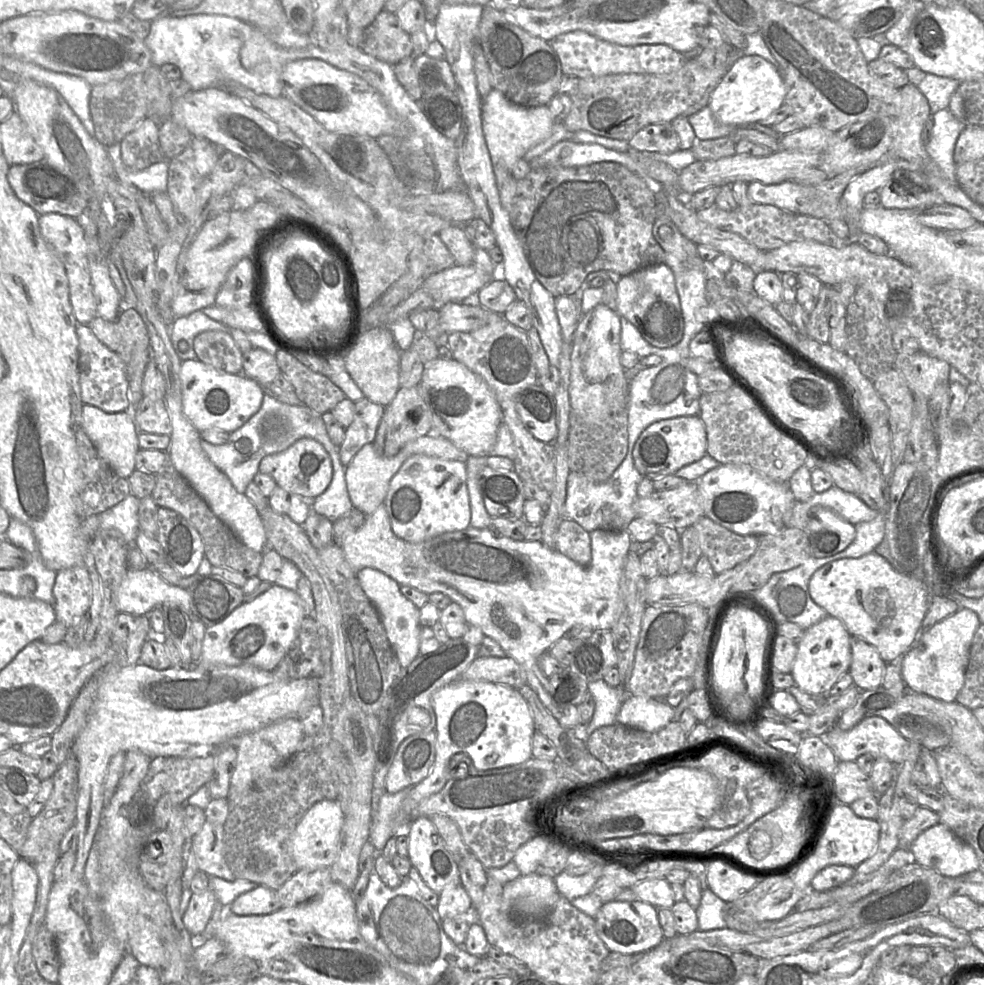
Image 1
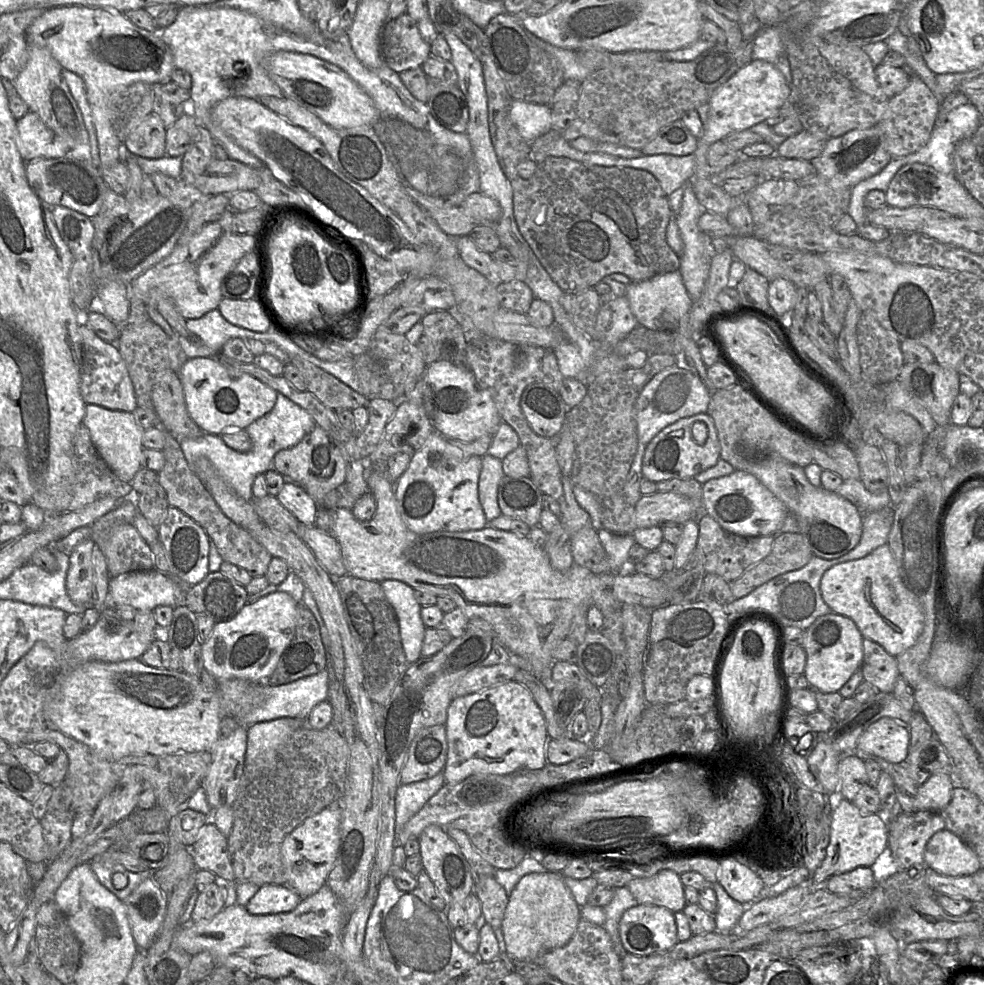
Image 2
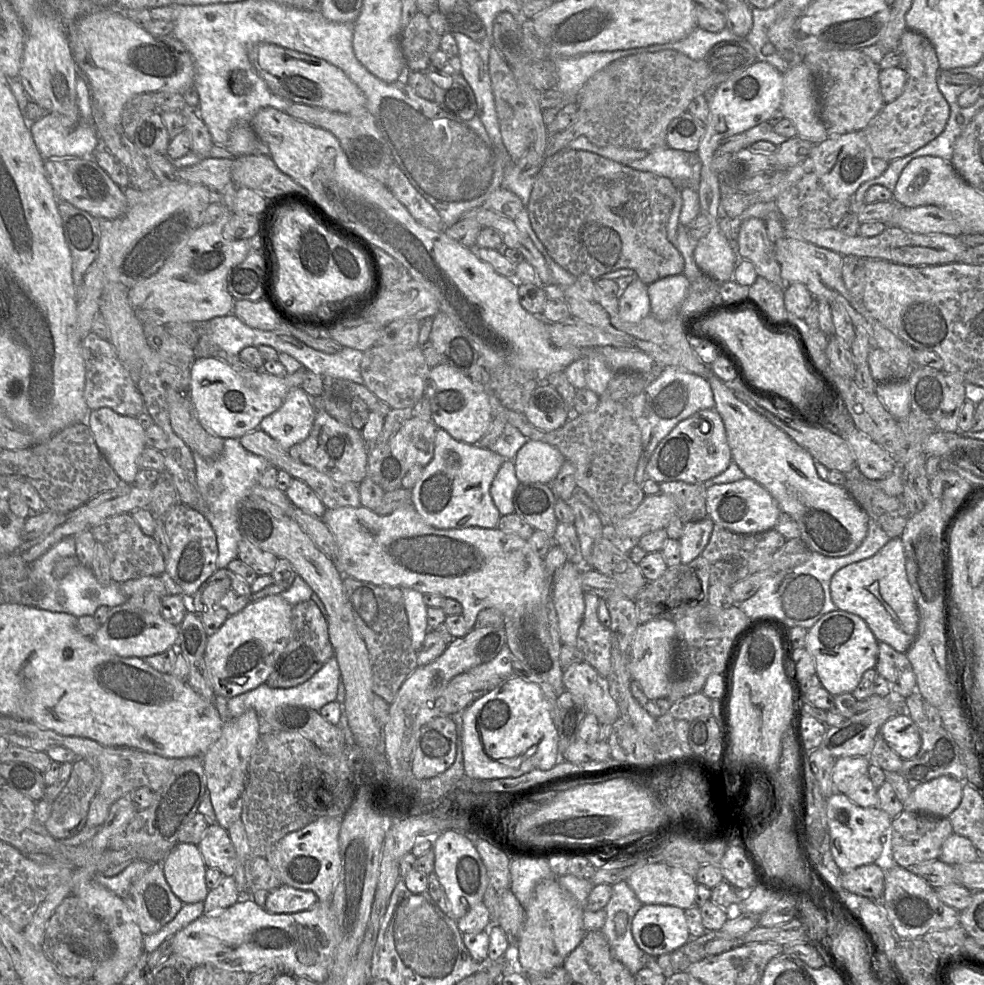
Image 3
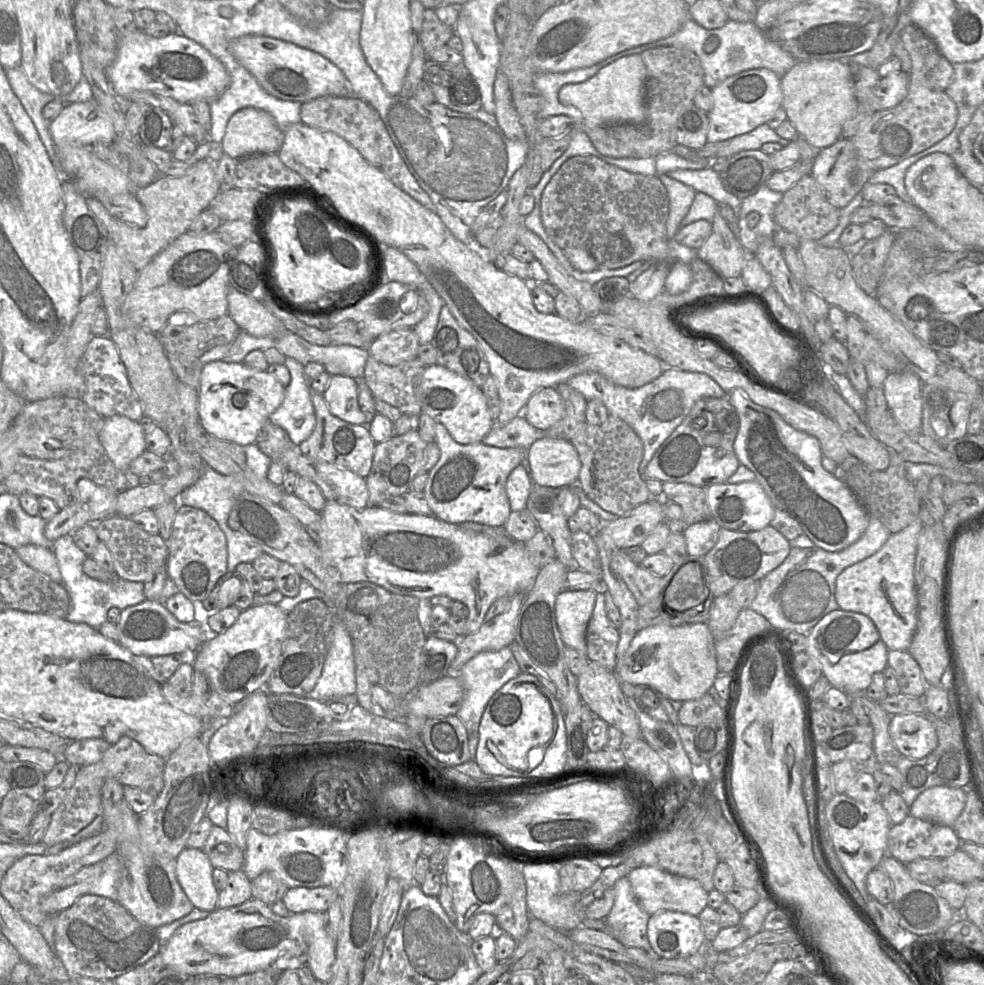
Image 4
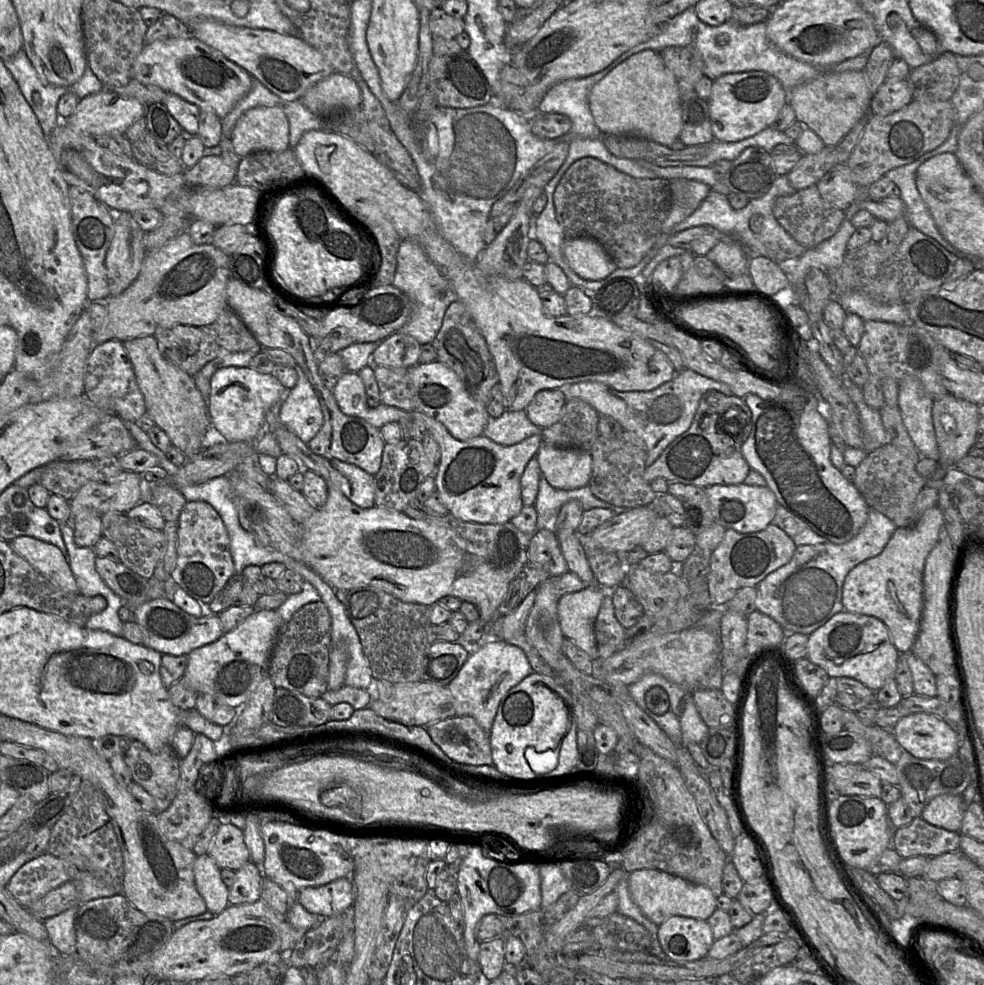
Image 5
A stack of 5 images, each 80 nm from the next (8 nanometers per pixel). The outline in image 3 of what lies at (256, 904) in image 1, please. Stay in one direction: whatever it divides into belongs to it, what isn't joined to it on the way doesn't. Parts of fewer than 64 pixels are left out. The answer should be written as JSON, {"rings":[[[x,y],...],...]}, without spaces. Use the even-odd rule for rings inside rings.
{"rings":[[[281,884],[266,895],[263,906],[270,913],[296,913],[311,908],[318,901],[318,896],[310,890]]]}

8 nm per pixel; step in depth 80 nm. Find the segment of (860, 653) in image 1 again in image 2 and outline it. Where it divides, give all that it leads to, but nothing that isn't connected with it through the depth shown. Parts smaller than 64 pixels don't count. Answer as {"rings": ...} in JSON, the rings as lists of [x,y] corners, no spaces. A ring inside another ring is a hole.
{"rings":[[[863,640],[863,662],[859,669],[864,681],[880,692],[892,693],[900,677],[896,657],[890,655],[881,645],[872,640]]]}

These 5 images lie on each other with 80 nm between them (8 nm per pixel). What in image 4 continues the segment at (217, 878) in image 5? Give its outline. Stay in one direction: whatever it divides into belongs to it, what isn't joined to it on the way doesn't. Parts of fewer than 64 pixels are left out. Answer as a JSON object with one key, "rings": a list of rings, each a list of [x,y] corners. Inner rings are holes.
{"rings":[[[185,847],[176,857],[178,881],[194,907],[213,912],[219,890],[213,884],[213,865],[202,849]]]}

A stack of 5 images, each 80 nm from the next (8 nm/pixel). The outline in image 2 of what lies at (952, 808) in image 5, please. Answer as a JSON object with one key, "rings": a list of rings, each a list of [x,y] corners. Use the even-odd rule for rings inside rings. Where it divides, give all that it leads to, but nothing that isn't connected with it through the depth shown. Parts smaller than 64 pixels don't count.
{"rings":[[[936,773],[920,785],[915,800],[915,810],[940,812],[951,800],[954,783],[948,773]]]}

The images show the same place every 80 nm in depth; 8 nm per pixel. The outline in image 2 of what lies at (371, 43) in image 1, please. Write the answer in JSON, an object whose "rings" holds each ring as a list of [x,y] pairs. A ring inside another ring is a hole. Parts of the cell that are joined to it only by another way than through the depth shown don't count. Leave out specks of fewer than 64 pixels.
{"rings":[[[407,14],[389,18],[380,32],[380,50],[382,58],[395,72],[421,68],[431,55],[431,43],[425,41],[419,31],[419,23]]]}

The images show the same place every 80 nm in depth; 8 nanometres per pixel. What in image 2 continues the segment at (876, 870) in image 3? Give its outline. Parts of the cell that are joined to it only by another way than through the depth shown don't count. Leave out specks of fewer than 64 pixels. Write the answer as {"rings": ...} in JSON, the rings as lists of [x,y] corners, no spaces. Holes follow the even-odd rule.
{"rings":[[[869,866],[837,873],[829,877],[824,888],[833,893],[867,893],[876,885],[874,872]]]}

